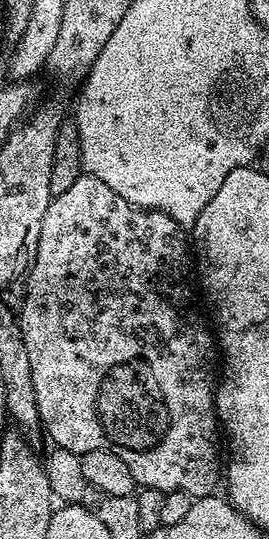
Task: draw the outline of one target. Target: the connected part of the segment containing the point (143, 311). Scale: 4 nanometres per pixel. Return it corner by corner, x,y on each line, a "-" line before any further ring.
83,175
75,179
74,185
63,191
63,195
53,198
47,207
47,215
43,215
39,251
25,283
19,320
23,343
27,343
27,355
31,358
31,383
35,383
35,403
39,403
41,429
53,440
52,444
77,454
113,449
125,460
127,467
131,467
131,475
138,486
158,489
163,494
186,489
196,499
208,497
216,490
213,488
217,485
217,472
220,469
222,472
223,465
217,462
219,422
215,400
215,333
206,314
204,317
197,306
199,293
193,290
193,281
195,285
195,261
191,256
190,238
182,225
175,223
169,213
160,213
158,209
138,209
127,203
123,195
111,191
103,179

